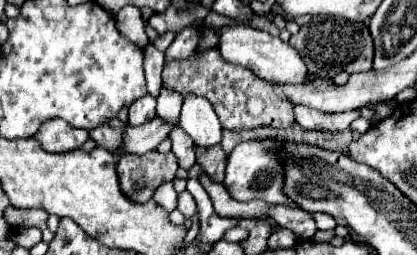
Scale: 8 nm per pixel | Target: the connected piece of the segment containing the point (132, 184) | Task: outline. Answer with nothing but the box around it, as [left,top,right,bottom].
[117,152,179,202]

